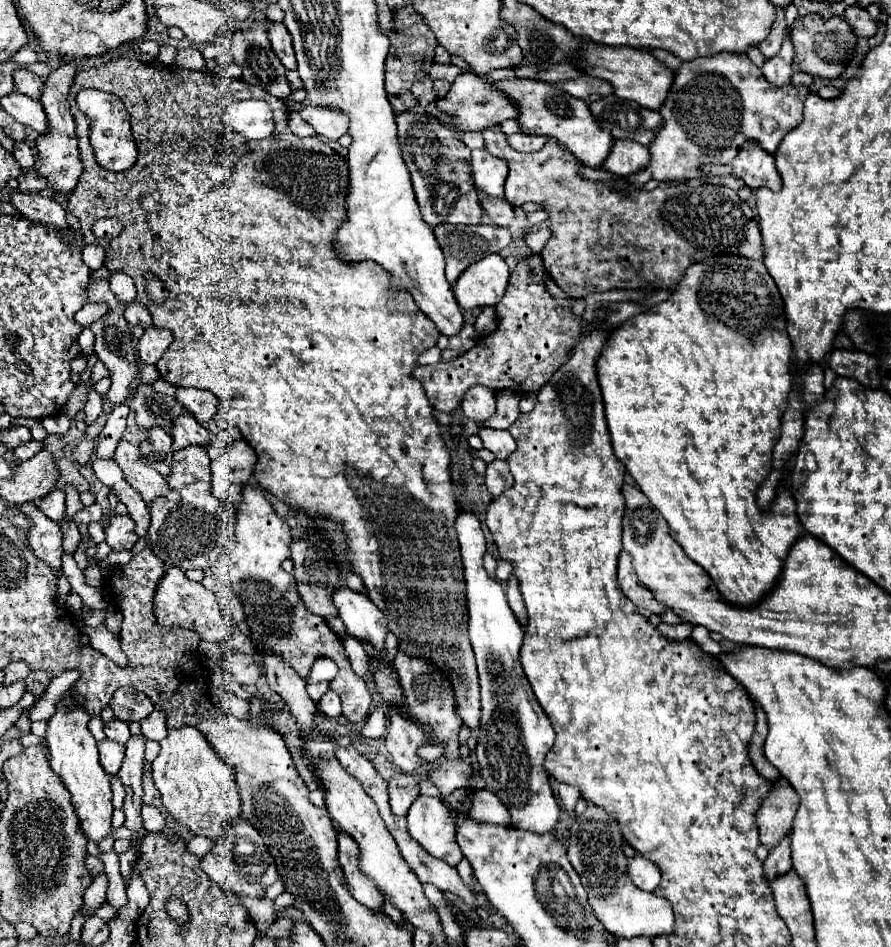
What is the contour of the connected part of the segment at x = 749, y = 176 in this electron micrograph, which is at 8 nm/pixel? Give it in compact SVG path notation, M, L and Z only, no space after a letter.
M752 141L744 143L744 147L740 147L740 151L738 151L736 159L732 159L732 163L728 163L728 165L708 163L708 165L700 167L700 171L704 175L714 175L714 177L736 175L736 177L744 179L744 183L752 189L770 187L772 191L780 191L780 187L782 187L780 175L774 165L774 157L770 153L766 153L758 143L752 143Z

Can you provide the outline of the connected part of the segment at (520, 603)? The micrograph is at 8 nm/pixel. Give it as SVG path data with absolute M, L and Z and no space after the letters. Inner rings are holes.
M510 575L510 579L508 579L506 599L508 599L508 605L510 605L510 609L514 611L516 619L520 621L520 625L526 627L526 621L528 621L528 617L526 617L526 607L524 607L524 599L522 599L522 593L520 593L520 583L516 581L514 575Z

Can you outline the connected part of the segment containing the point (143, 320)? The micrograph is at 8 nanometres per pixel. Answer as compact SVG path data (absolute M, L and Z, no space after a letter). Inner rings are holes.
M138 301L128 303L128 307L126 307L126 311L124 311L124 317L126 317L126 321L128 321L130 325L142 325L144 329L152 325L152 317L150 317L148 309L146 309L142 303L138 303Z

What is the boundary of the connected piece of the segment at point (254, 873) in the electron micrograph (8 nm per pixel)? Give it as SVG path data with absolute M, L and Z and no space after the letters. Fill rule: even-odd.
M236 819L234 823L230 823L226 835L216 837L214 841L216 841L214 849L210 853L206 853L202 859L202 869L222 889L226 889L234 895L256 897L256 891L266 891L266 887L272 881L280 879L268 847L264 845L258 831L244 819Z

